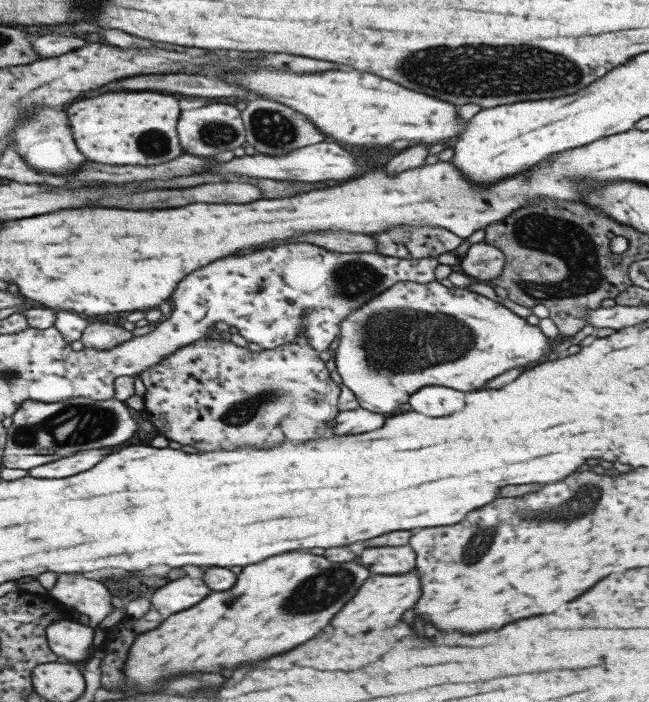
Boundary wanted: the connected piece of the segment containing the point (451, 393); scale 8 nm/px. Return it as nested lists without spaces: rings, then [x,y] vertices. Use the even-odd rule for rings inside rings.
[[[426,386],[410,396],[410,404],[412,410],[438,418],[462,410],[464,394],[446,386]]]

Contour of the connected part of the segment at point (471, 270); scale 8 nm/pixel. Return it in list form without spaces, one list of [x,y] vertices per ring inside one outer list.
[[[484,240],[470,245],[460,263],[466,275],[480,282],[498,277],[504,265],[506,265],[506,256],[502,250]]]

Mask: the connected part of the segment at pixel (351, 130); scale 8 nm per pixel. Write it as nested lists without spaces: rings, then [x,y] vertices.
[[[266,68],[230,74],[228,82],[246,86],[251,98],[272,99],[306,115],[329,140],[342,144],[390,146],[396,140],[429,146],[437,142],[452,144],[466,130],[467,123],[460,120],[457,107],[450,102],[406,90],[400,84],[368,72],[330,70],[318,74],[290,74]]]

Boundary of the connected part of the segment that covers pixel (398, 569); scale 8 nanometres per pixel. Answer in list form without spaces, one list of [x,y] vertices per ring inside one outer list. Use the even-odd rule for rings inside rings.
[[[376,546],[365,548],[358,563],[365,566],[371,575],[404,575],[415,568],[416,553],[411,546]]]

